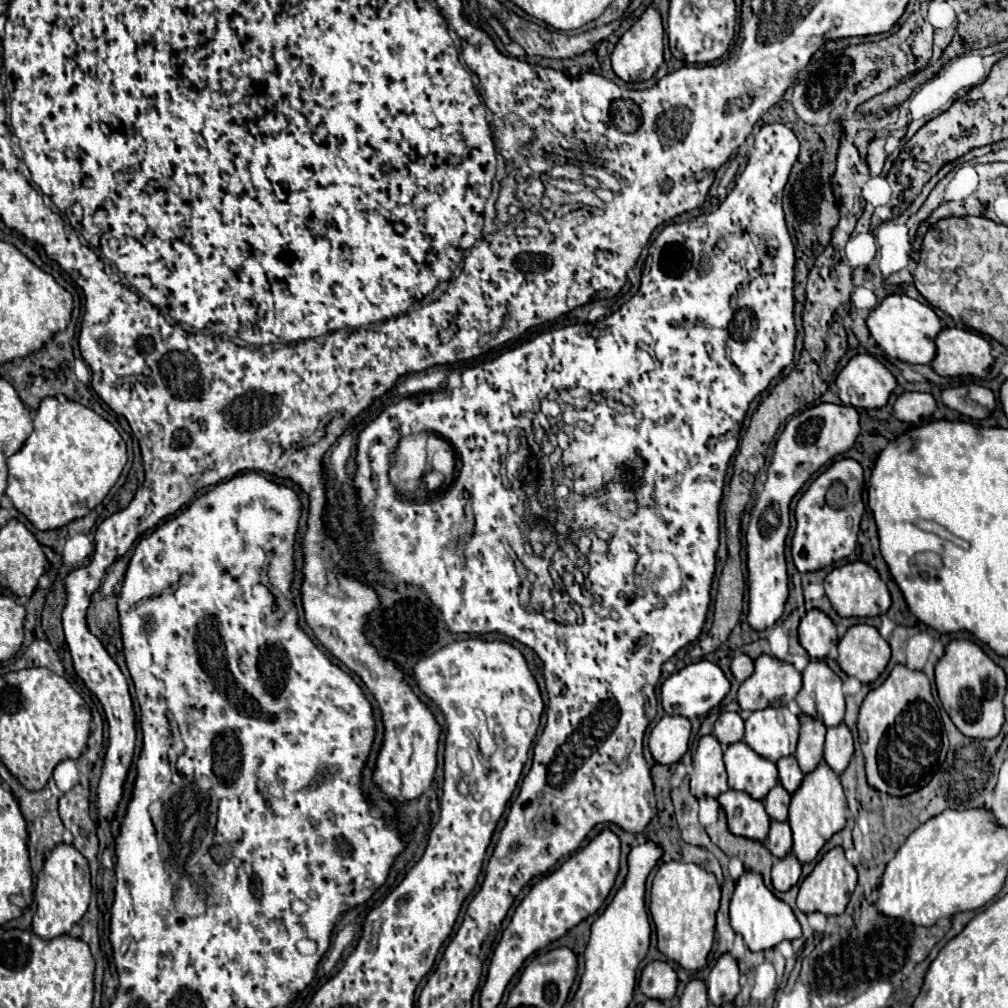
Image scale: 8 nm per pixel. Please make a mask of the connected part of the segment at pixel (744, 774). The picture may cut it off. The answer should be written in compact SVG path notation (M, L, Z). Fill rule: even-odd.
M736 741L726 747L724 763L728 771L728 785L738 791L748 791L754 799L764 799L778 779L776 763L764 759L744 741Z

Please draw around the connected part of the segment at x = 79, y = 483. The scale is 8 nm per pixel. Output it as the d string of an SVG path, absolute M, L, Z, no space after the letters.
M46 397L36 411L32 435L26 439L24 447L8 459L6 495L36 529L60 529L74 519L86 517L98 503L102 503L112 485L118 481L126 459L128 455L124 439L104 417L76 401L58 401L56 397Z

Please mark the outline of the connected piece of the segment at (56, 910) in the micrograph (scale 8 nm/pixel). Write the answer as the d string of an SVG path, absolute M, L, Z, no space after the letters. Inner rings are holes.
M56 845L50 857L46 859L42 871L38 873L34 901L38 907L32 919L32 931L42 939L66 935L72 929L72 925L82 919L90 901L90 871L84 855L76 851L72 845Z

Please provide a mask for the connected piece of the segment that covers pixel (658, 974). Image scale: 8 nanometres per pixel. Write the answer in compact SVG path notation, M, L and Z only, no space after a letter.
M652 961L642 969L640 989L646 997L666 1001L666 999L674 997L676 985L678 985L676 971L664 961Z

